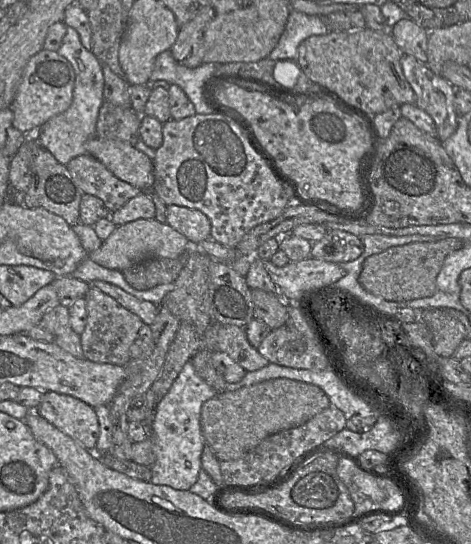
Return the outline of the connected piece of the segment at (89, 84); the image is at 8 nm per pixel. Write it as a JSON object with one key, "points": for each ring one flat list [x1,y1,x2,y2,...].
{"points":[[67,27,66,34,62,40,62,44,57,51,58,54,66,58,72,65,75,72,75,86,73,98,70,106,64,112,52,117,38,129,38,137,36,143,47,149,62,165,66,165,73,158,87,154,85,143,96,136,96,124,98,113,104,99,104,78,102,64,90,49,85,48,80,41,78,32]]}

